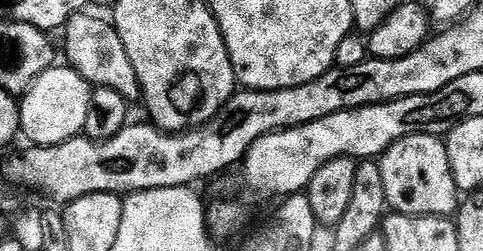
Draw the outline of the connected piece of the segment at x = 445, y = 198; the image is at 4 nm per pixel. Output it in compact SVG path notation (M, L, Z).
M407 136L378 158L387 207L403 216L451 217L458 208L458 189L448 161L448 146L440 136Z

